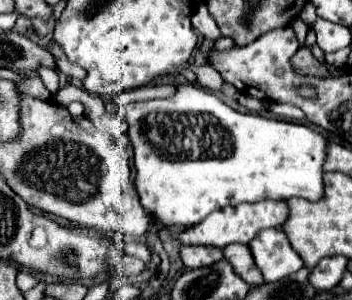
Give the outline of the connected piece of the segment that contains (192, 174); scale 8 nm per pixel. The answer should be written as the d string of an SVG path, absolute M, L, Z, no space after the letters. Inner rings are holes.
M179 83L175 95L167 99L131 103L123 109L123 115L135 147L135 189L139 191L141 205L167 227L185 229L197 225L209 213L227 205L291 197L323 199L323 165L329 141L307 125L243 115L197 83Z

